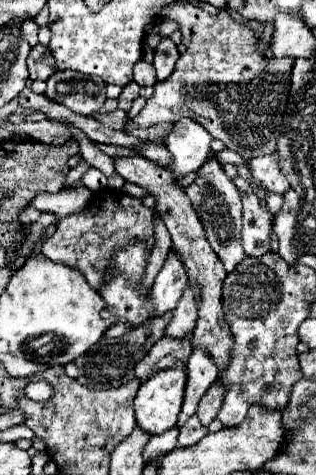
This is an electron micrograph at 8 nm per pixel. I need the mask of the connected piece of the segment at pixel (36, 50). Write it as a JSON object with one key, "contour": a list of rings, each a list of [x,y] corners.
{"contour":[[[36,45],[32,47],[28,55],[28,69],[30,69],[30,79],[40,79],[46,81],[52,73],[56,73],[56,61],[52,55],[48,55],[48,47]]]}

